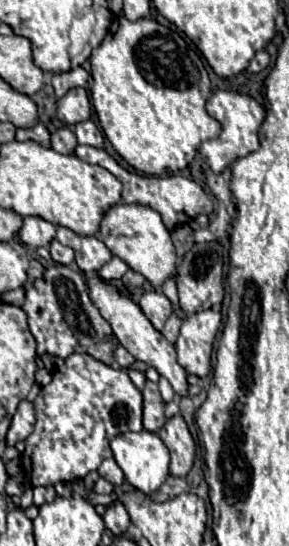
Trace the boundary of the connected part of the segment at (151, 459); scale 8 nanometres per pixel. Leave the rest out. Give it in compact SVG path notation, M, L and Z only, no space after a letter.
M143 430L139 434L125 432L111 440L110 448L113 450L117 466L125 474L125 482L143 494L153 494L155 490L159 490L159 486L169 476L169 450L157 434L149 434L147 430Z

